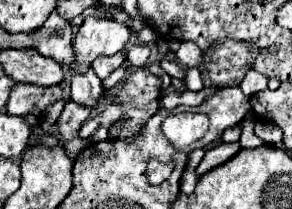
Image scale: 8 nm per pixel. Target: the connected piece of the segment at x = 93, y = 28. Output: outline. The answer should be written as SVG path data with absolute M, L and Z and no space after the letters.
M88 17L74 37L74 57L78 73L86 73L100 55L114 55L124 49L131 30L116 21Z

